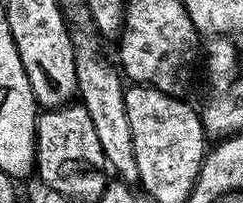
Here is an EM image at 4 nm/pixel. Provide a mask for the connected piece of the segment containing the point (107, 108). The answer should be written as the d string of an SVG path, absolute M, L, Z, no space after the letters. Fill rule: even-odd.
M89 30L72 31L79 102L87 108L87 116L91 116L91 124L95 124L95 133L99 136L99 145L103 148L108 169L112 173L114 170L116 173L114 175L120 181L133 186L138 183L138 165L135 164L135 144L131 144L131 124L127 124L126 87L121 86L122 75L115 66L113 71L112 64L101 55L101 50L97 47L98 39L94 31Z

